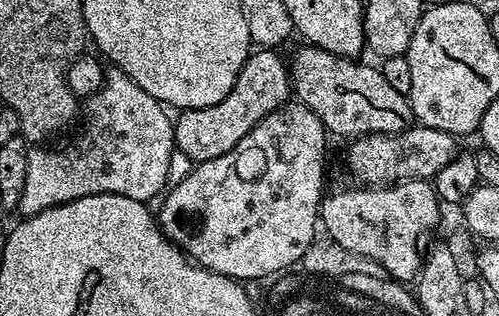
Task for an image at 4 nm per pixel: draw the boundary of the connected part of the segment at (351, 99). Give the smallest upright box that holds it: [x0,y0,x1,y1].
[289,45,412,139]

